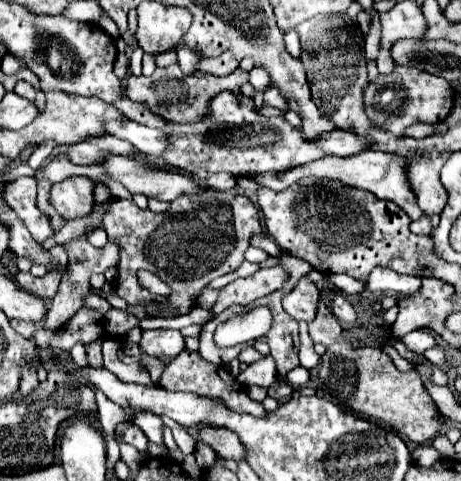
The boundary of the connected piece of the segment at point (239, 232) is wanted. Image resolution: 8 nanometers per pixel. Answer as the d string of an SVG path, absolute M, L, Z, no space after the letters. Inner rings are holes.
M207 189L201 195L183 195L171 203L167 213L153 213L149 209L143 211L133 201L114 198L107 203L99 227L105 229L109 241L119 245L121 261L117 295L131 307L143 307L148 317L157 317L156 309L151 306L151 302L155 301L168 302L179 315L189 313L193 307L193 295L205 289L215 277L235 271L243 263L251 235L263 231L259 213L247 197L217 189ZM139 269L157 273L157 277L161 277L161 281L173 289L173 295L162 298L139 287L135 279Z

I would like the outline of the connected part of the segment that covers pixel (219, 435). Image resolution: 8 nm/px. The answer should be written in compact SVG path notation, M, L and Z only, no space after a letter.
M203 429L199 433L199 439L205 441L207 445L211 445L211 449L215 453L219 453L223 459L235 459L235 461L245 459L243 443L239 441L237 435L233 435L233 431L227 431L227 429Z

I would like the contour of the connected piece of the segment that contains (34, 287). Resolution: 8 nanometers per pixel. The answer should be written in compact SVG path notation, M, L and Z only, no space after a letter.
M17 271L15 279L21 289L25 289L37 297L43 297L43 299L53 299L57 293L57 287L59 287L59 275L55 275L55 271L47 271L45 277L33 277L31 273Z

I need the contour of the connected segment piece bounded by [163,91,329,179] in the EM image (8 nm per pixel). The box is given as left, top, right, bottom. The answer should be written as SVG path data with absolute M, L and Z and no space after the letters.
M229 91L219 93L211 105L209 105L209 117L201 123L193 123L193 125L179 125L179 123L169 123L167 127L181 131L181 135L171 135L171 147L167 147L163 159L169 167L187 171L191 175L197 175L201 179L207 179L213 173L225 171L231 175L239 175L239 177L251 177L251 175L261 175L261 173L279 173L279 171L289 171L289 167L297 167L303 163L311 163L315 159L323 159L329 157L323 149L315 147L311 141L307 141L303 137L303 133L295 127L291 127L283 117L263 117L259 113L255 113L253 109L253 97L245 97L245 95L233 95Z

